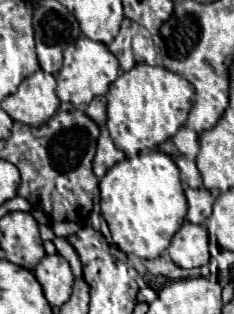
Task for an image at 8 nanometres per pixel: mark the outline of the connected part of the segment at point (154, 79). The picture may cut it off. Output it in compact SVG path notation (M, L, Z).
M138 64L130 72L120 74L110 84L106 100L105 125L110 130L116 148L120 148L124 154L130 154L144 148L154 148L178 132L192 108L194 88L184 76L176 72L160 66Z

